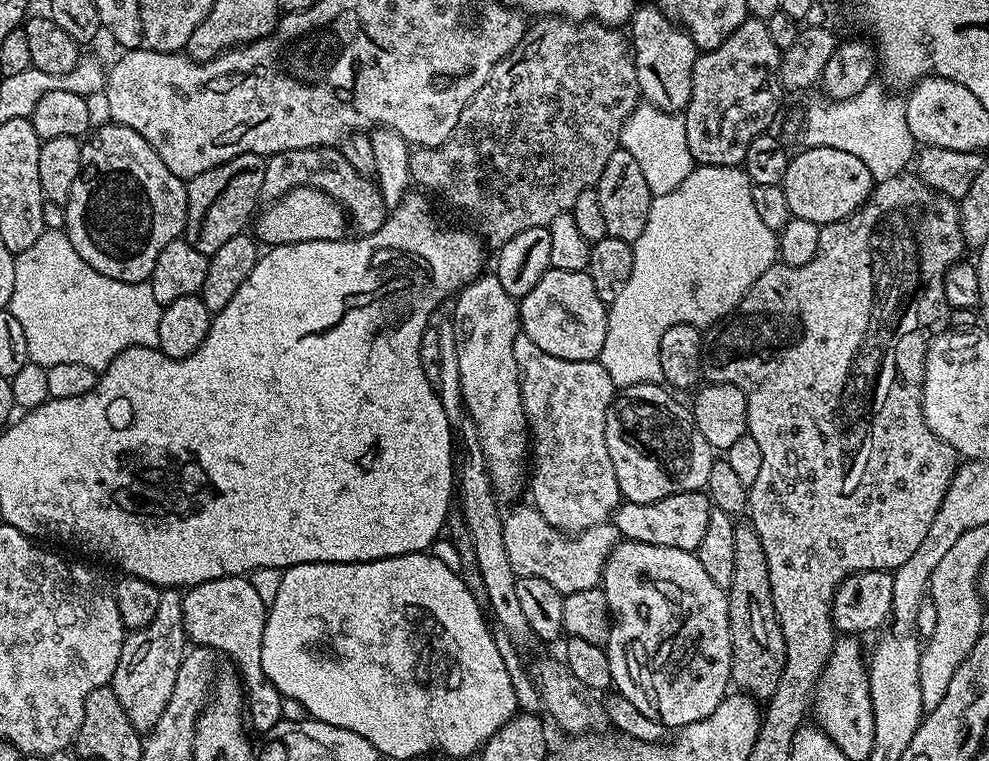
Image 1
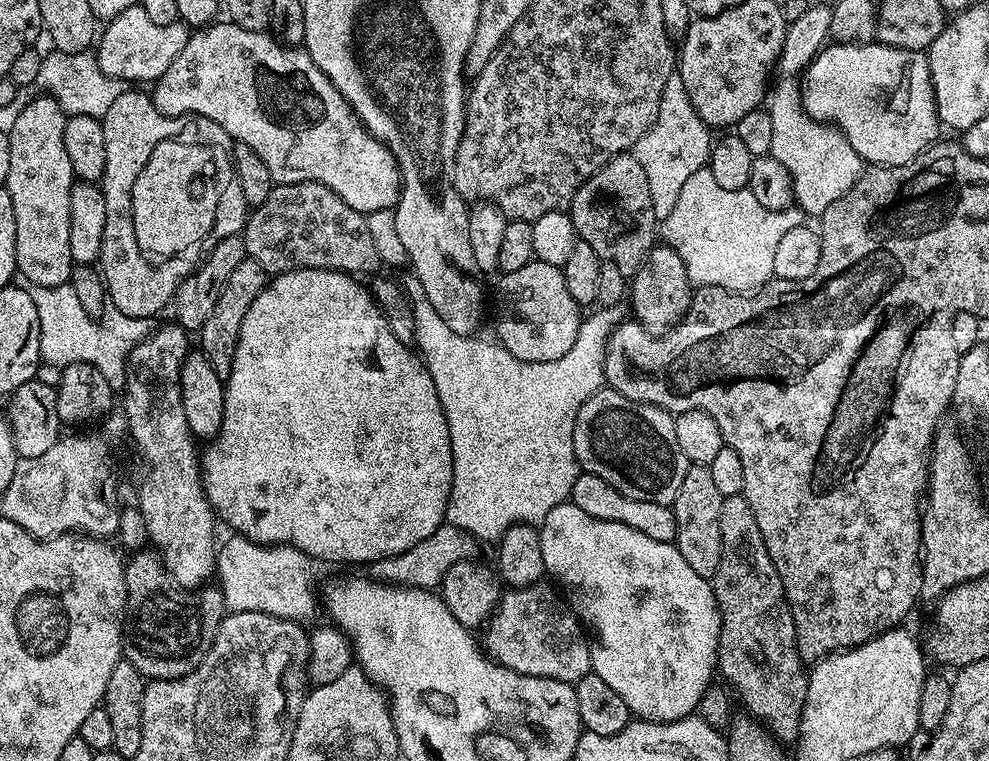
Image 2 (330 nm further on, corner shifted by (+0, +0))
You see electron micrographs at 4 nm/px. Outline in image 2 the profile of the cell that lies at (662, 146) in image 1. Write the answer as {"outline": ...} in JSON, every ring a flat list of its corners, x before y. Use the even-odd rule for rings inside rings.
{"outline":[[679,71,672,72,670,78,666,78,666,86,662,89,662,102,658,102,658,118,654,118,650,130,646,130,642,138,638,138,634,149,638,166,642,166,646,182,650,186,650,202,654,206,656,221,662,222,670,214,670,210,674,210,674,202,678,202,678,194,682,192,682,186,686,184,690,174,698,174,698,170,705,168,713,143,713,133,708,125,702,122,702,118,698,118,690,96,686,94,686,86,682,86]]}

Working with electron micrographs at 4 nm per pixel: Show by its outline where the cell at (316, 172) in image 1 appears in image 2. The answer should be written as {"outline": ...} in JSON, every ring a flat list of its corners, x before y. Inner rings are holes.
{"outline":[[318,182,276,184,270,198,251,209,242,235,247,259,258,262,269,277,307,268,372,274,381,267,367,215,346,206,334,190]]}

